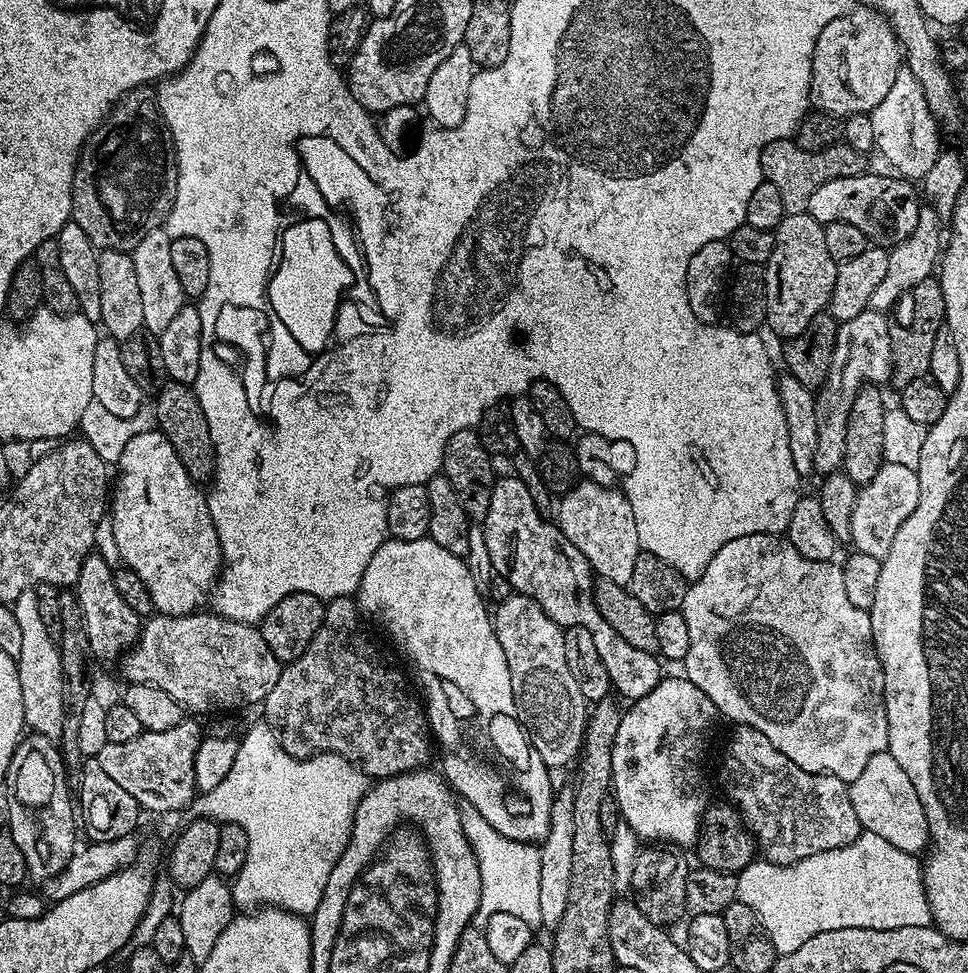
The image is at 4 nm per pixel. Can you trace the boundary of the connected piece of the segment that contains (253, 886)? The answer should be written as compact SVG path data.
M267 722L259 723L250 725L248 733L239 737L238 758L234 758L234 766L230 766L230 774L226 774L226 778L222 778L222 782L218 782L218 786L214 786L209 792L197 795L190 805L190 812L196 818L207 818L220 824L237 824L246 830L248 835L246 862L242 866L240 873L234 877L230 884L233 902L237 909L252 910L257 906L271 906L273 908L285 908L287 912L292 912L295 916L311 918L318 910L318 902L322 902L322 894L326 890L326 882L330 882L330 870L334 870L338 858L342 858L344 847L348 845L348 839L352 833L354 814L362 802L364 793L370 787L370 780L369 777L360 771L357 765L351 764L346 758L342 758L333 752L322 752L319 756L309 756L306 760L299 760L290 754L286 754L283 748L280 747L276 729Z

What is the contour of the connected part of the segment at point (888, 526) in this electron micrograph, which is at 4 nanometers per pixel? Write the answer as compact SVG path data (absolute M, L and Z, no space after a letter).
M881 464L878 474L870 478L870 482L866 482L856 493L854 514L850 518L850 542L855 551L883 560L886 554L890 554L890 546L894 543L894 534L898 534L898 526L902 526L902 522L906 522L906 518L914 514L914 506L918 506L916 469Z

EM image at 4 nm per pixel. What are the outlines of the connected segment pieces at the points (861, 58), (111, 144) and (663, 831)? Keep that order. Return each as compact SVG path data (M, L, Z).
M853 6L838 18L834 18L834 22L827 24L822 34L818 34L818 42L812 55L812 108L839 118L871 114L882 102L882 98L890 94L890 86L894 86L894 78L901 70L902 49L895 28L892 28L888 19L875 8Z
M151 87L134 88L131 92L120 97L112 106L112 111L108 113L103 124L100 124L91 134L88 135L88 141L80 149L80 157L76 159L76 169L72 179L72 214L71 223L82 226L86 230L86 238L90 238L92 245L97 250L118 250L119 252L131 253L133 248L150 234L150 230L163 228L165 220L168 219L170 210L174 206L176 197L176 165L174 163L174 149L172 146L172 137L168 134L168 129L164 127L160 119L160 109L156 106L154 92Z
M677 674L677 676L665 675L658 682L658 686L654 686L654 690L650 690L650 694L631 701L627 707L623 709L618 722L618 734L614 738L614 750L612 751L612 792L620 807L623 823L626 828L628 824L629 830L634 835L641 836L644 842L663 842L665 844L676 844L685 850L691 849L700 839L700 822L704 819L704 812L710 803L710 797L704 793L704 772L700 769L700 763L704 760L704 739L708 736L708 727L711 726L712 719L717 719L717 710L710 702L710 698L706 698L706 694L702 694L702 690L698 690L698 686L694 686L694 682L690 682L688 677L683 674Z

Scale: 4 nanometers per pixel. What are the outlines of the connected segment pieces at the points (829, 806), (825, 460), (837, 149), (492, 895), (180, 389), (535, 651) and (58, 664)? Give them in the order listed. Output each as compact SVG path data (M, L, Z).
M743 726L731 730L732 737L724 748L720 784L729 796L725 797L752 831L763 859L771 864L793 864L826 850L838 850L860 837L862 829L845 780L794 766L758 730Z
M867 311L858 314L849 320L839 321L836 329L836 345L834 354L830 358L830 370L826 374L824 383L815 393L816 421L818 422L818 450L814 454L814 469L821 477L830 475L831 472L841 471L846 450L846 426L850 422L850 406L860 389L866 382L876 382L881 376L884 382L892 379L892 328L888 324L889 317L882 312Z
M786 138L782 142L774 142L760 156L760 168L764 171L764 180L778 189L782 198L782 206L789 216L808 211L810 194L818 190L826 182L834 182L834 178L850 178L859 176L865 171L865 153L854 150L843 142L836 143L826 149L811 152L800 147L793 139Z
M461 807L460 817L462 830L478 858L478 874L482 878L482 894L475 919L483 922L494 914L514 914L533 930L539 929L542 918L538 903L539 847L498 834L498 830L494 830L494 826L490 826L490 822L486 822L486 818L473 808Z
M168 380L155 393L156 408L154 420L159 431L174 446L178 458L182 458L182 466L186 466L186 474L197 482L211 481L216 470L216 447L212 441L212 431L208 425L206 414L196 397L196 389L191 384L179 384L177 380Z
M514 594L506 598L506 602L496 604L494 608L494 625L502 651L509 663L510 686L514 690L516 716L528 735L528 743L542 758L547 768L564 767L579 757L580 748L584 745L584 731L588 725L589 701L585 700L582 690L578 690L578 682L574 682L574 674L570 674L570 666L566 663L566 642L564 629L548 617L546 610L538 606L531 596Z
M35 591L18 594L11 605L14 618L22 630L22 654L14 657L18 670L18 686L22 686L24 723L37 736L58 738L62 734L62 658L57 637L42 622Z

